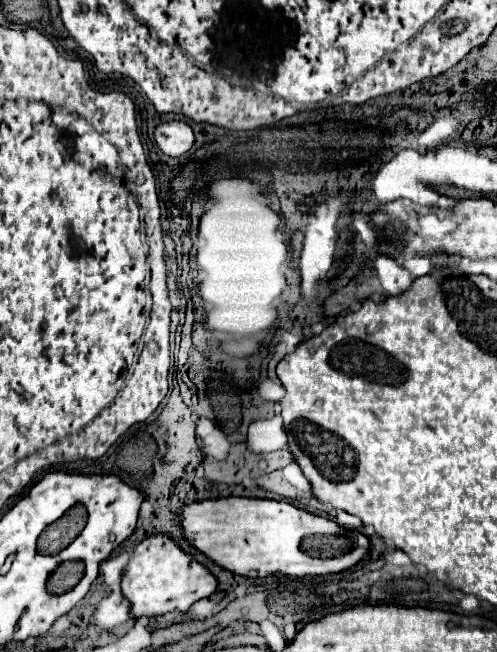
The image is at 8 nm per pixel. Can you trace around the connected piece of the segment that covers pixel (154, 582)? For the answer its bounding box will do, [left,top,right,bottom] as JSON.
[122,534,216,618]

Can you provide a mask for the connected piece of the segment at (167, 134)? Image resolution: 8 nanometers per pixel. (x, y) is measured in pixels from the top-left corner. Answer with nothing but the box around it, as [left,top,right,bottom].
[154,120,194,156]

